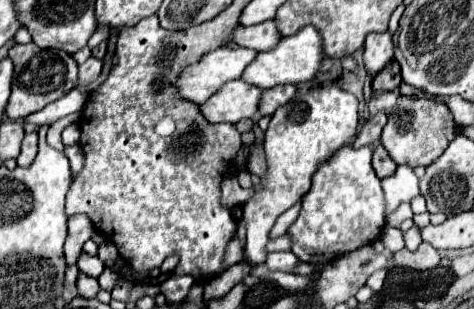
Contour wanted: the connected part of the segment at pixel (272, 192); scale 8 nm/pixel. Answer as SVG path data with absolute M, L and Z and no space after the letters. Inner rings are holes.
M337 85L297 91L289 103L273 113L271 133L265 133L267 173L261 179L261 189L243 205L243 221L249 235L249 259L255 263L265 261L265 243L269 241L275 219L303 199L317 167L355 137L357 123L357 97Z

